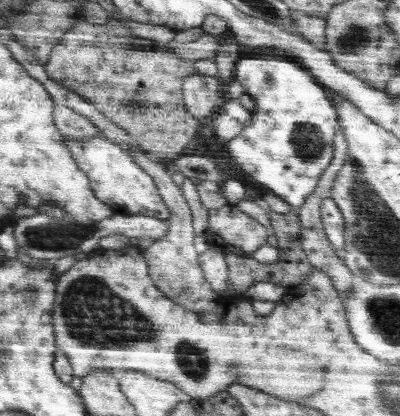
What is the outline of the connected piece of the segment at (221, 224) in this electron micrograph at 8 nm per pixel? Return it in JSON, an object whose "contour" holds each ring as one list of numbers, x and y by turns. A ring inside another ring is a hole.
{"contour":[[230,203,209,210,208,225,205,237,210,244,220,246,225,252,249,256,260,250,269,237,263,225]]}

